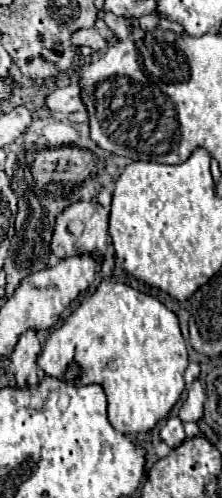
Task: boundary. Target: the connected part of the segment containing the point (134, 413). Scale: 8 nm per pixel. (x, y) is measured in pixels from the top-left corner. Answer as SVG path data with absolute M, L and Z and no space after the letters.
M103 280L97 290L85 298L63 322L51 328L51 334L37 358L39 368L73 386L99 384L109 400L109 422L123 434L149 432L175 406L185 390L183 372L187 368L187 348L179 330L177 316L159 300L127 284Z

